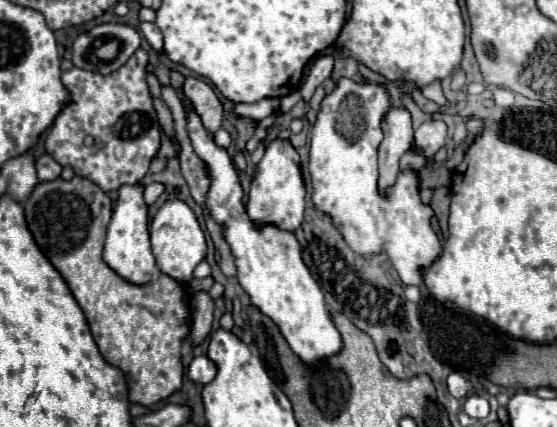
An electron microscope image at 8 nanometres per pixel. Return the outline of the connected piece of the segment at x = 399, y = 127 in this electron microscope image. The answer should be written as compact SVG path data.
M392 108L388 116L382 122L384 140L380 144L378 154L378 188L382 194L386 194L394 184L398 176L398 162L404 152L410 150L412 144L412 122L410 114L404 108Z

